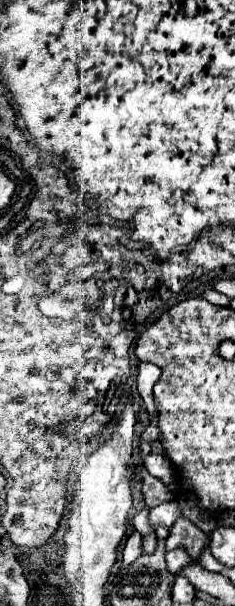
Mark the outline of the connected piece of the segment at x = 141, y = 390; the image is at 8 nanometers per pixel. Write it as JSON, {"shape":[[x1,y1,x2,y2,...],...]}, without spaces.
{"shape":[[140,362,140,366,138,366,138,394,142,396,142,400,144,400,144,404,146,404,152,418,156,418,156,406,154,406,154,400,152,400,152,388,160,380,160,376,162,376,162,370,156,364]]}

